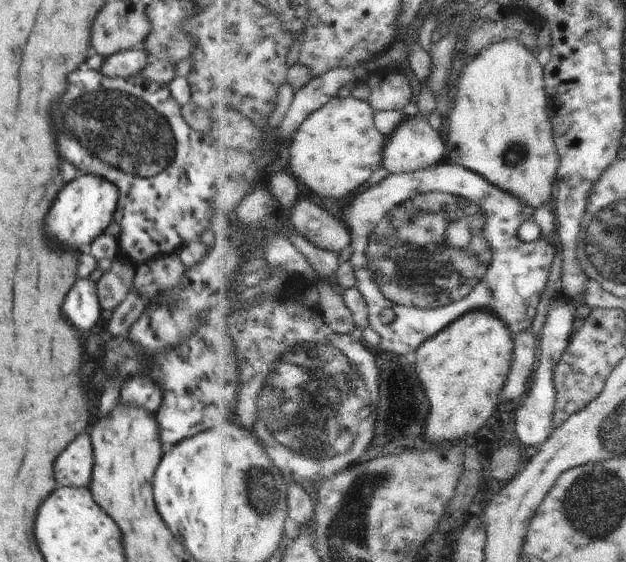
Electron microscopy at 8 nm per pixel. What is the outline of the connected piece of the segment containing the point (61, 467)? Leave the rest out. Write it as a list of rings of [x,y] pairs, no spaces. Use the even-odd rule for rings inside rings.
[[[80,433],[54,463],[54,473],[58,485],[74,485],[89,489],[92,475],[92,445],[88,433]]]

